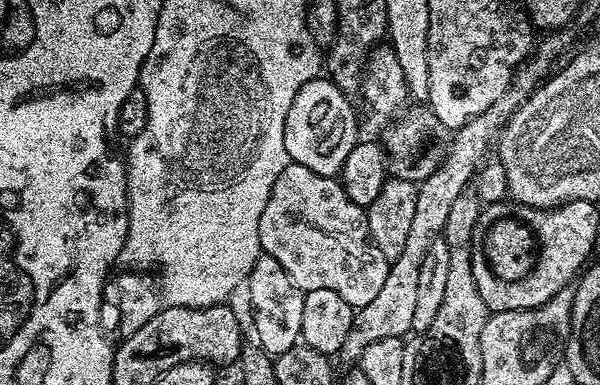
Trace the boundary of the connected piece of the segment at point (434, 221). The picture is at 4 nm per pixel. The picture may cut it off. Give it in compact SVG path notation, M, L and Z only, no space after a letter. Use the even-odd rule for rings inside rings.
M557 30L546 36L549 37L542 44L540 41L529 59L517 69L503 98L495 98L495 102L491 106L487 106L487 110L483 110L483 114L471 118L471 122L456 129L452 133L453 141L450 142L449 149L446 150L445 157L441 160L441 165L425 181L417 184L415 218L411 222L411 234L407 238L407 246L403 246L403 254L399 254L399 258L390 263L387 282L383 282L383 287L379 289L379 295L373 301L367 302L367 306L356 309L353 313L351 330L347 330L347 338L343 341L339 353L340 359L345 359L347 365L356 365L360 361L363 350L367 350L367 346L371 346L371 342L379 342L379 338L395 338L396 336L405 338L410 335L415 316L415 301L419 290L419 266L433 241L444 233L447 213L451 210L455 198L459 198L470 187L471 181L476 177L479 165L485 158L483 157L485 150L488 146L490 149L491 143L505 127L506 121L513 116L513 111L523 103L526 97L537 90L539 83L554 67L553 59L564 50L565 43L569 40L565 30Z

